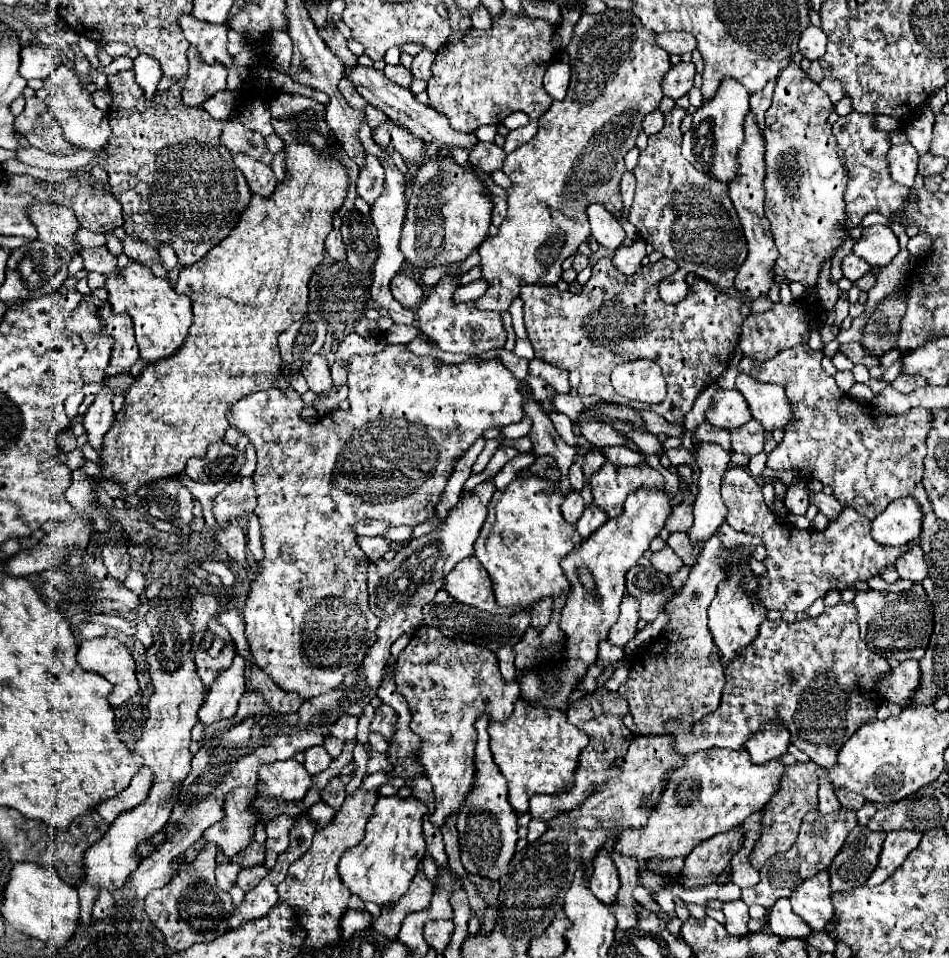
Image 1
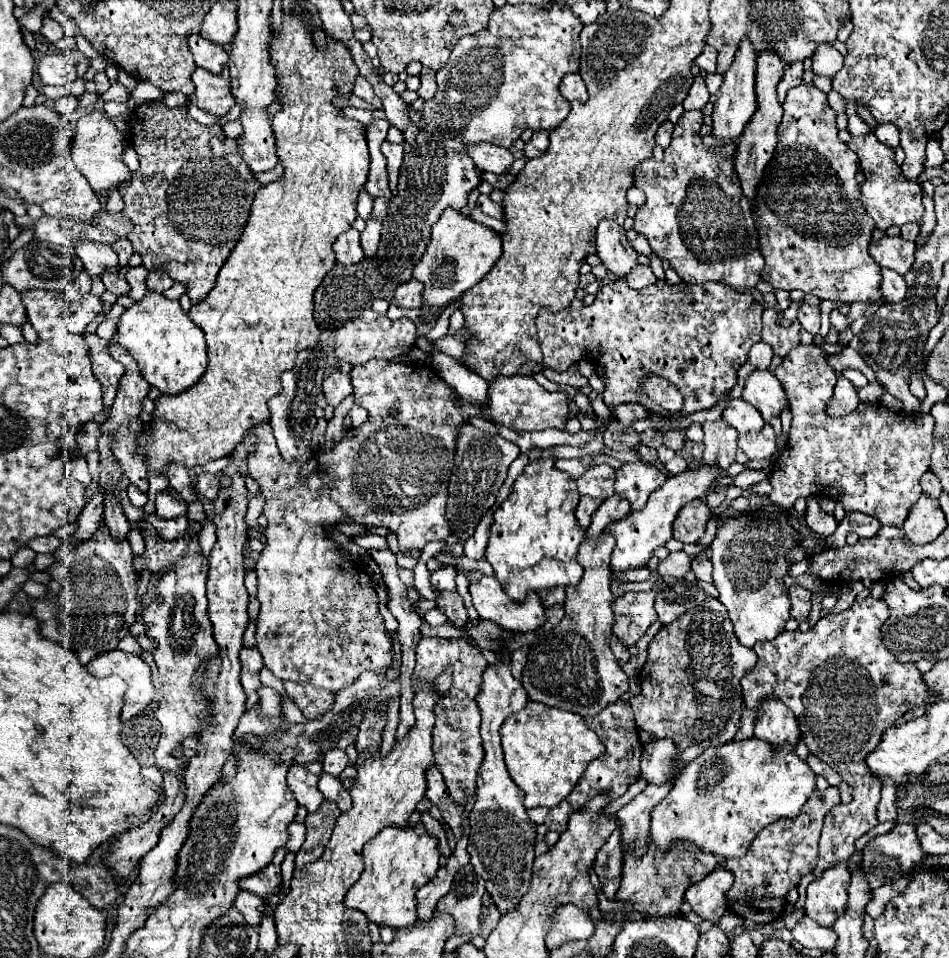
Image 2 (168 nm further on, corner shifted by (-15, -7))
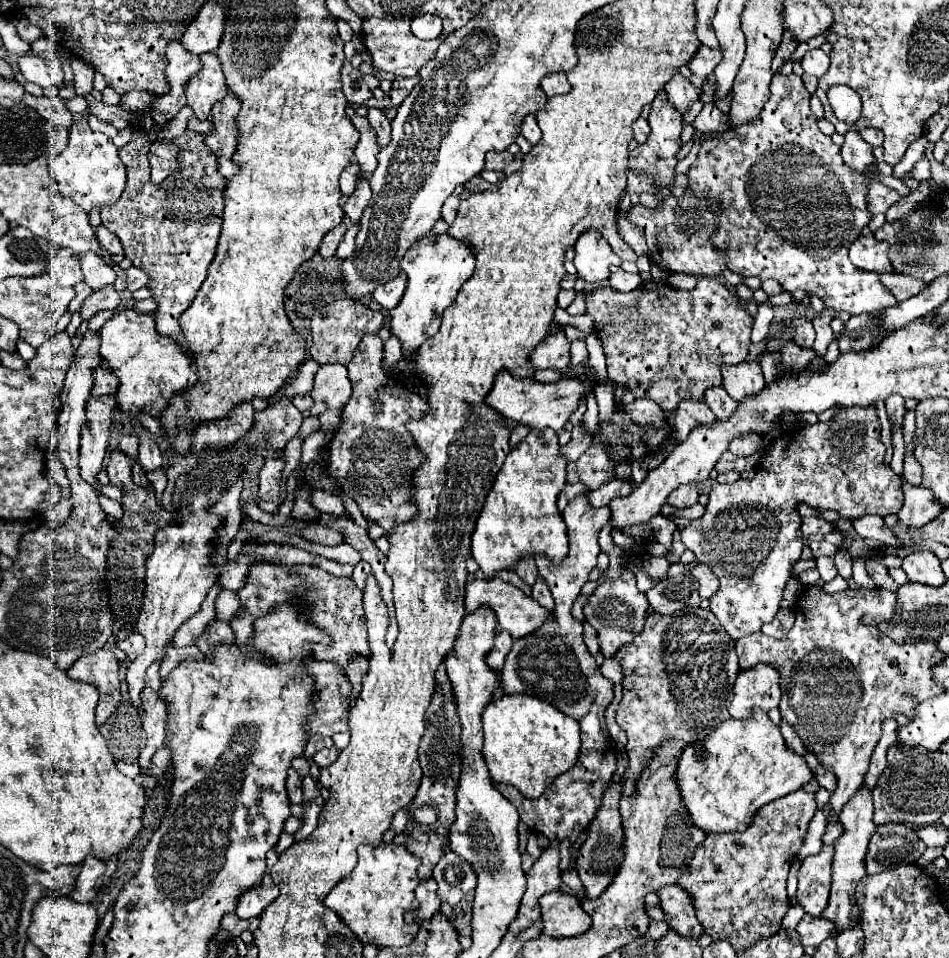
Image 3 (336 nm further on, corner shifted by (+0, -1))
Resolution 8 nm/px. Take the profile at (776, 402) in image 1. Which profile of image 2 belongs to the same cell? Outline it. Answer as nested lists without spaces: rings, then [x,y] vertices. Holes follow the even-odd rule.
[[[756,370],[746,378],[746,384],[742,390],[742,400],[750,402],[754,408],[758,408],[766,422],[780,416],[780,412],[788,406],[782,384],[768,370]]]

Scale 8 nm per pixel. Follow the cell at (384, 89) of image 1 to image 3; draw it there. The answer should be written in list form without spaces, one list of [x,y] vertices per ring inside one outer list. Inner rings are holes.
[[[503,150],[503,152],[489,152],[485,156],[485,168],[487,170],[505,170],[505,166],[513,160],[513,156]]]

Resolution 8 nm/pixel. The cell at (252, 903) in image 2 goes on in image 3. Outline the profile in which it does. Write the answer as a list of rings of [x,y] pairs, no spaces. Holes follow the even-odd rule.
[[[225,914],[225,918],[221,920],[221,926],[227,928],[233,936],[239,936],[243,930],[255,930],[259,926],[257,918],[249,918],[249,920],[241,920],[235,914]]]

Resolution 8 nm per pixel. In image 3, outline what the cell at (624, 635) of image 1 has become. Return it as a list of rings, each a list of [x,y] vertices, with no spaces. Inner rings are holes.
[[[624,572],[618,579],[605,582],[593,590],[583,612],[585,620],[599,632],[599,646],[603,656],[615,654],[623,644],[631,642],[635,634],[643,630],[645,610],[647,610],[647,598],[637,590],[636,577],[632,572]]]

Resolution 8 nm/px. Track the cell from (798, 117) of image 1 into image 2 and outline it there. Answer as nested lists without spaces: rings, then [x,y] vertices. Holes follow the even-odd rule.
[[[800,84],[788,90],[782,104],[784,116],[778,126],[778,146],[754,196],[754,222],[758,230],[758,250],[766,260],[760,276],[772,288],[802,290],[820,300],[832,302],[866,302],[884,304],[880,294],[880,266],[870,258],[868,244],[876,224],[866,214],[860,200],[864,172],[858,156],[838,138],[836,114],[826,102],[826,94],[812,84]]]

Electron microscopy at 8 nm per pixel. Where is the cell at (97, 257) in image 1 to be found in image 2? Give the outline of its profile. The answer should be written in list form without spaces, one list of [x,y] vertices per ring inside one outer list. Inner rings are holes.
[[[106,272],[106,274],[102,276],[102,282],[104,282],[106,290],[108,290],[110,294],[114,294],[114,296],[124,296],[124,294],[130,292],[128,282],[122,280],[122,278],[116,276],[116,274],[108,274],[108,272]]]

